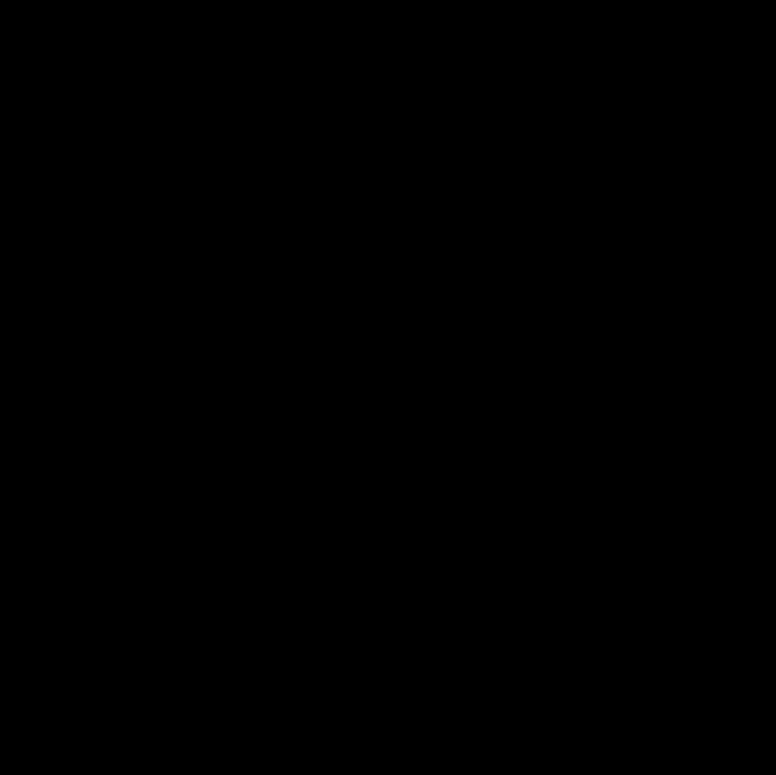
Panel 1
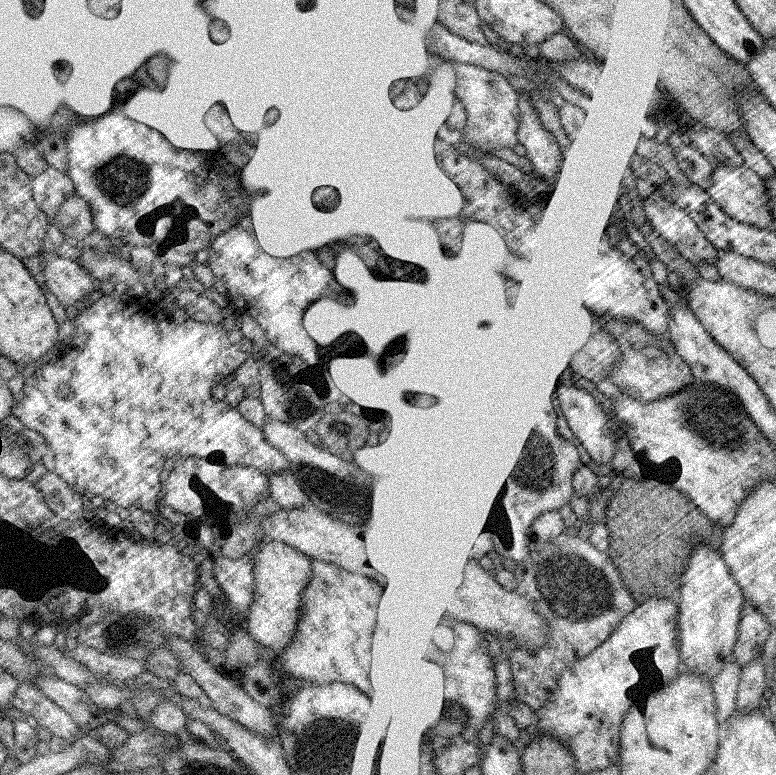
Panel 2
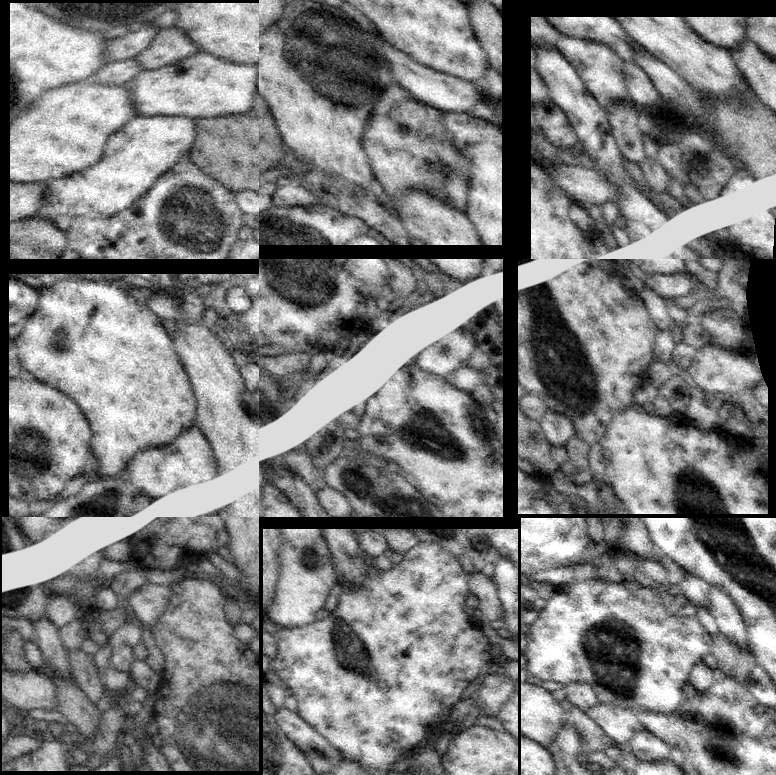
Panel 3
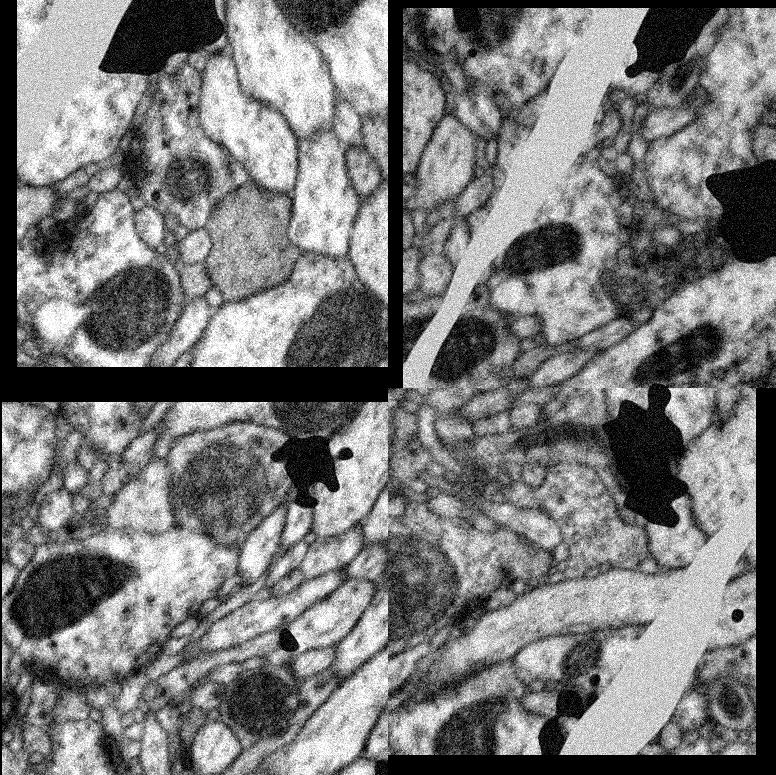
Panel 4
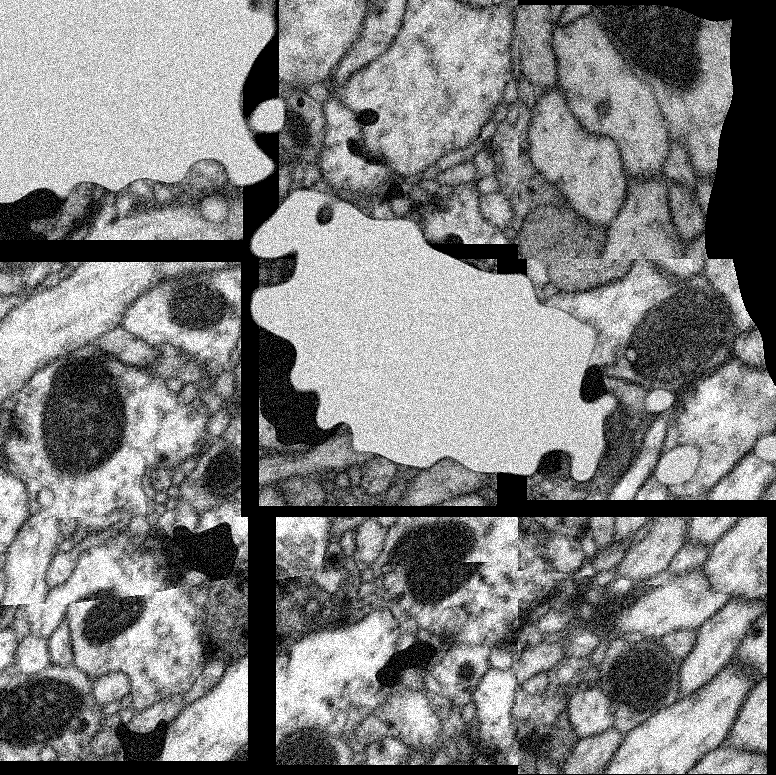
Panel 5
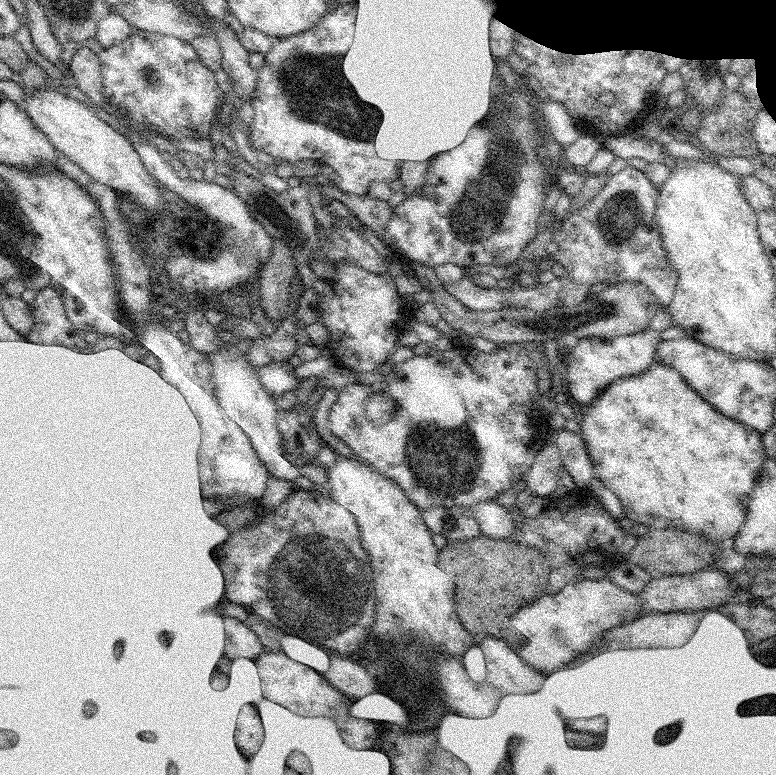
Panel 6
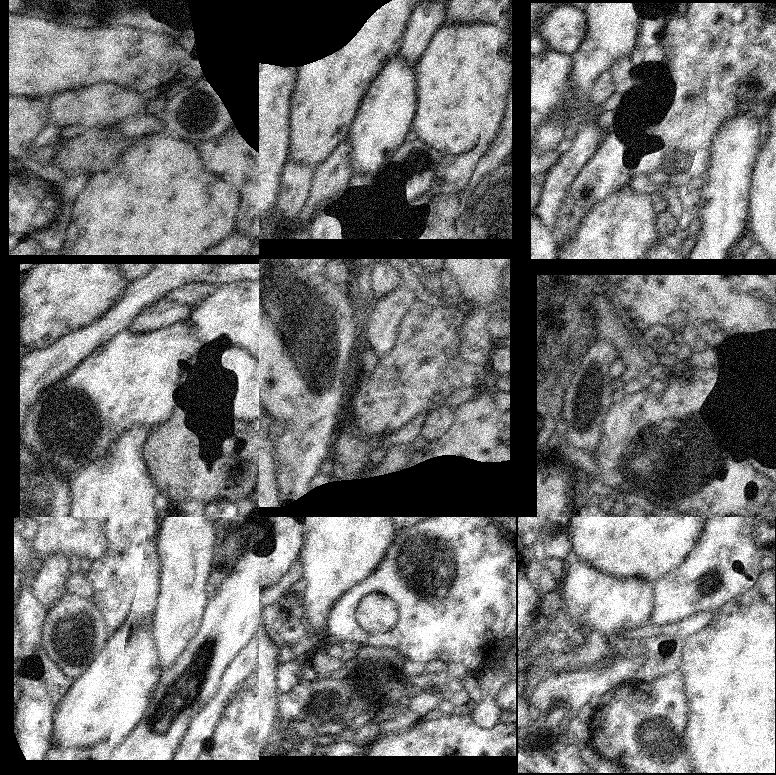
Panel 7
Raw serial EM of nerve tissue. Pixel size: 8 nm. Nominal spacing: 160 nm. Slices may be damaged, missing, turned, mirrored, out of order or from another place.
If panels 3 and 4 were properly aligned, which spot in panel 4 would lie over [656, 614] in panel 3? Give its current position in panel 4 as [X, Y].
[607, 282]

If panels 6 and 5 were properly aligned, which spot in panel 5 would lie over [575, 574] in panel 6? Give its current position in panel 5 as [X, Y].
[535, 180]

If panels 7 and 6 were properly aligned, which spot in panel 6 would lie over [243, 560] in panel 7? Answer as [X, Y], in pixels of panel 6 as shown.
[182, 250]

